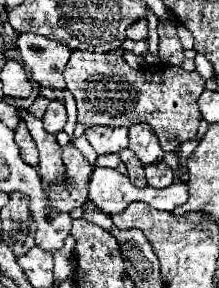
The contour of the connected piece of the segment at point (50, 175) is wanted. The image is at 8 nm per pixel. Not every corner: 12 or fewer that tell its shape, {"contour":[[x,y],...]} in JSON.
{"contour":[[19,109],[39,149],[41,183],[65,185],[65,165],[55,137],[43,129],[41,119]]}

